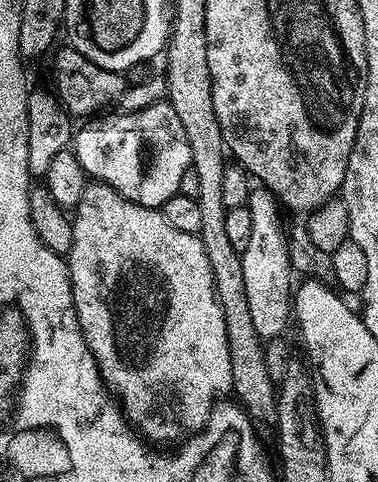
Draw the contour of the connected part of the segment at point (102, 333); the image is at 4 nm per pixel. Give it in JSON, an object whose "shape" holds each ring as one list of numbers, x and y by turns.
{"shape":[[91,180,81,196,81,204,77,204,73,211,73,244,71,251,65,255,65,261,71,277,75,315,85,336,85,344,89,352,93,352,95,362,99,365,99,375,103,378,104,386,121,403,123,417,134,427,140,438,151,444,178,443,190,438,192,434,198,434,205,428,215,403,232,393,229,336,225,330,225,316,221,312,221,304,213,284,213,268,209,268,209,256,205,256,205,248,199,235,171,227,169,220,165,220,162,209,137,204,109,188,104,182]]}

